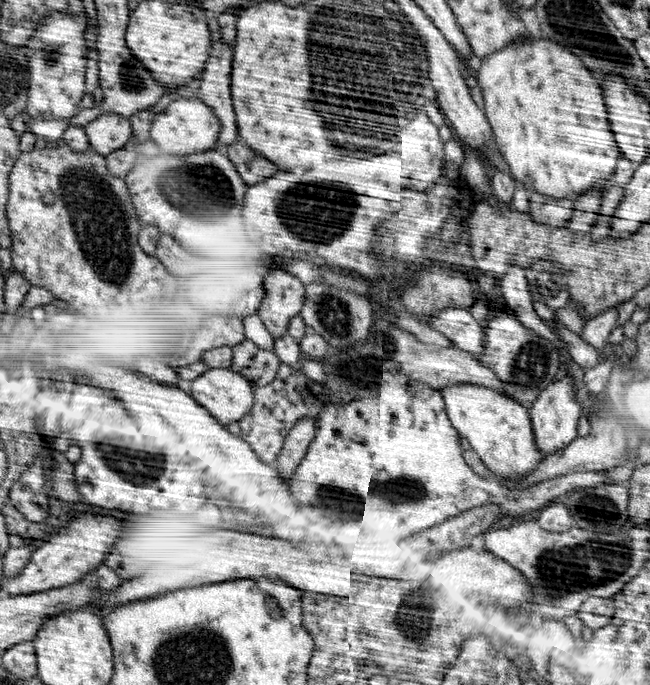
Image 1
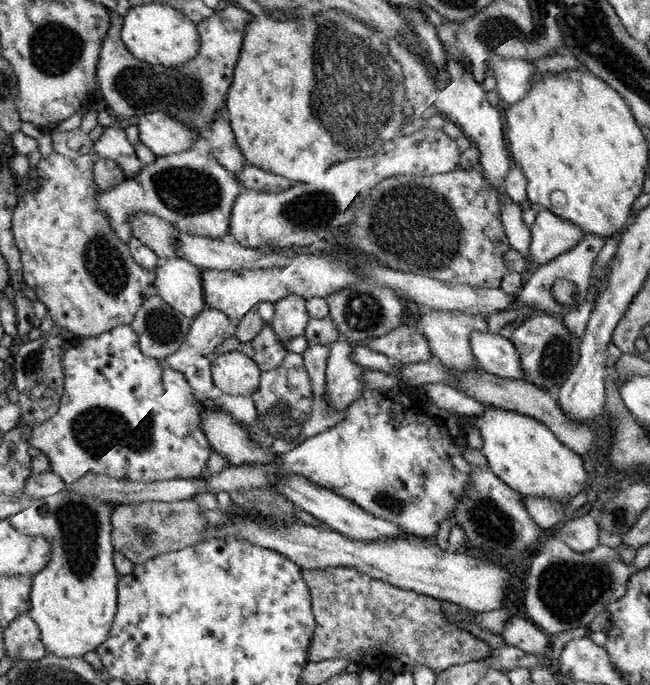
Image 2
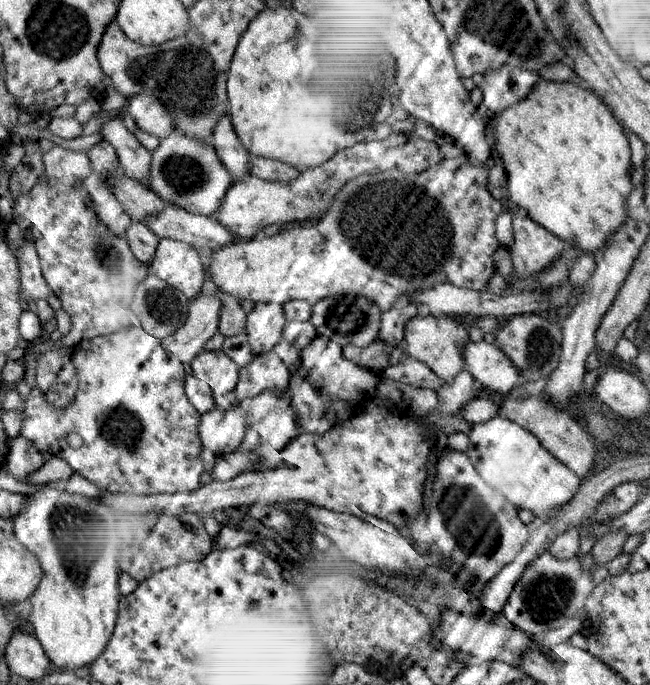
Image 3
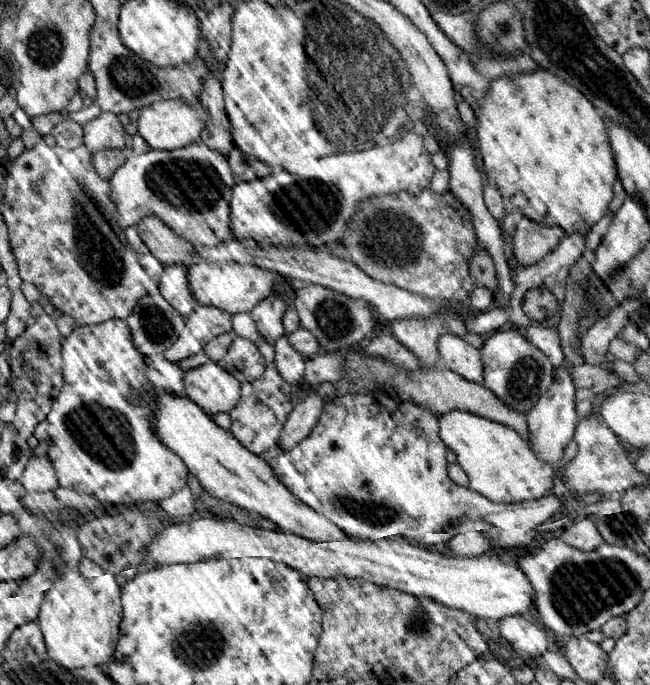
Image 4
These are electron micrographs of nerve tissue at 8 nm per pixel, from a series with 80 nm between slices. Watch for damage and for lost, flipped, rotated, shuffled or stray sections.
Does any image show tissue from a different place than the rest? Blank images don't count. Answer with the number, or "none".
none

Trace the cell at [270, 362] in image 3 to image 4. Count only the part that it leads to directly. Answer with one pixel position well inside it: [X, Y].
[258, 422]

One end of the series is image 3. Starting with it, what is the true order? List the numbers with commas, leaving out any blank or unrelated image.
3, 2, 4, 1

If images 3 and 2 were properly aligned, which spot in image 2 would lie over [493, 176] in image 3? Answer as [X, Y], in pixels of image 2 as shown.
[512, 174]

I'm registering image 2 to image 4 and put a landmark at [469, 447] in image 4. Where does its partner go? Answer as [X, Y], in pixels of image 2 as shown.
[495, 435]

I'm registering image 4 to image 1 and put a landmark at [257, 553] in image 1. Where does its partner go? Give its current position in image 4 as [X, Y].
[233, 539]

